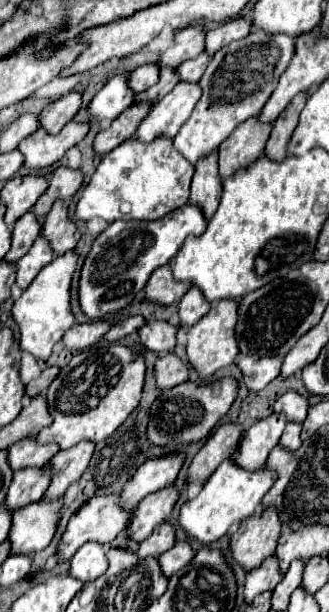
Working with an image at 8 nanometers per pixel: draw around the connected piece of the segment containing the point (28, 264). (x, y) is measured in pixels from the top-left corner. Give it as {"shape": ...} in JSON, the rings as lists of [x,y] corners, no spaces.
{"shape":[[[38,237],[32,245],[32,249],[18,261],[18,275],[16,275],[16,283],[26,289],[34,277],[40,273],[42,267],[46,267],[52,259],[56,257],[56,253],[52,251],[50,243],[46,241],[46,237]]]}

